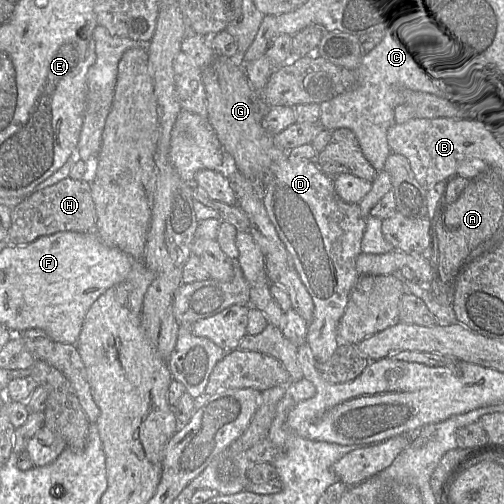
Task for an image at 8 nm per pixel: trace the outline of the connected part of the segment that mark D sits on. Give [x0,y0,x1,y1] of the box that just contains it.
[262,145,367,363]

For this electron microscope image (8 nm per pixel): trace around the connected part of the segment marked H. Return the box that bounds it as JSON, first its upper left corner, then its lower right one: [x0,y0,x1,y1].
[8,178,97,246]

